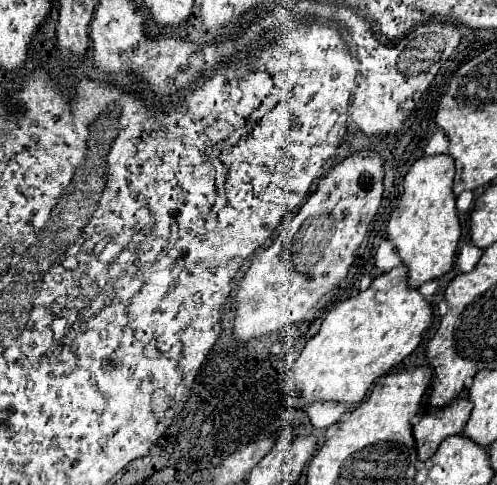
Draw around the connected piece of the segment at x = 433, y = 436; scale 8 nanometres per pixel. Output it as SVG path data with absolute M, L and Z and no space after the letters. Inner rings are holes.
M456 399L450 405L426 413L414 427L412 427L412 437L416 441L416 453L420 461L430 459L440 441L452 435L460 435L468 417L472 411L472 401L470 399Z

